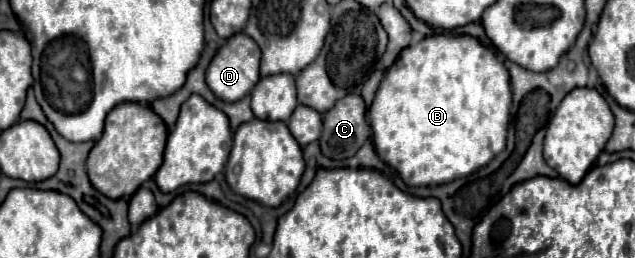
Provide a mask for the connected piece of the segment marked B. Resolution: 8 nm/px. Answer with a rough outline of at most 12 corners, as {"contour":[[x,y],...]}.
{"contour":[[475,36],[405,48],[371,106],[407,186],[505,150],[509,72]]}

